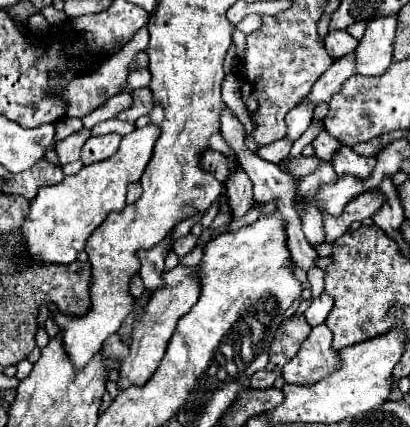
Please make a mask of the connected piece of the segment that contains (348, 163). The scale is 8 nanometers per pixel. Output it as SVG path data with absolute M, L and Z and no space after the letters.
M340 146L340 150L336 150L330 162L338 176L356 174L358 178L368 178L368 174L372 172L372 166L376 164L376 158L366 158L366 156L356 154L350 146Z

